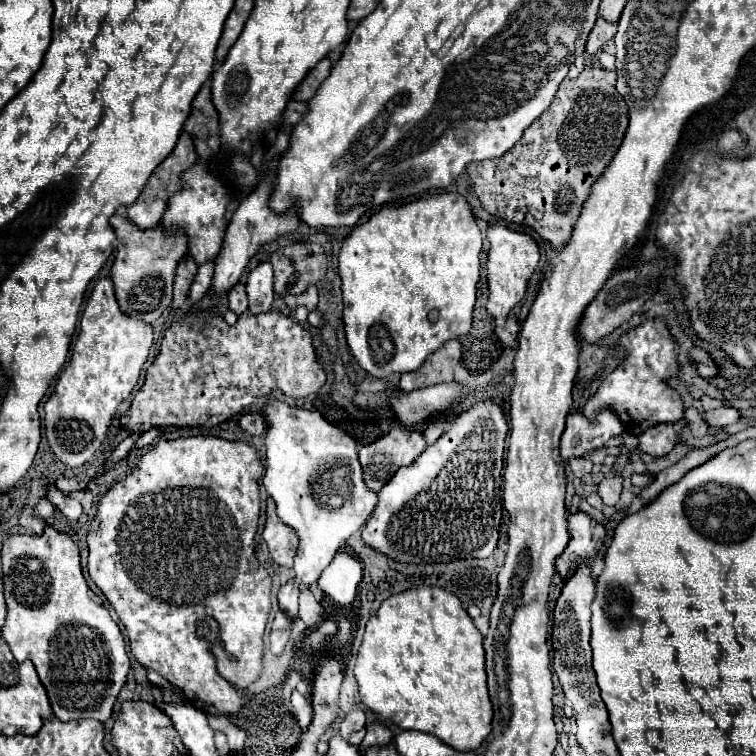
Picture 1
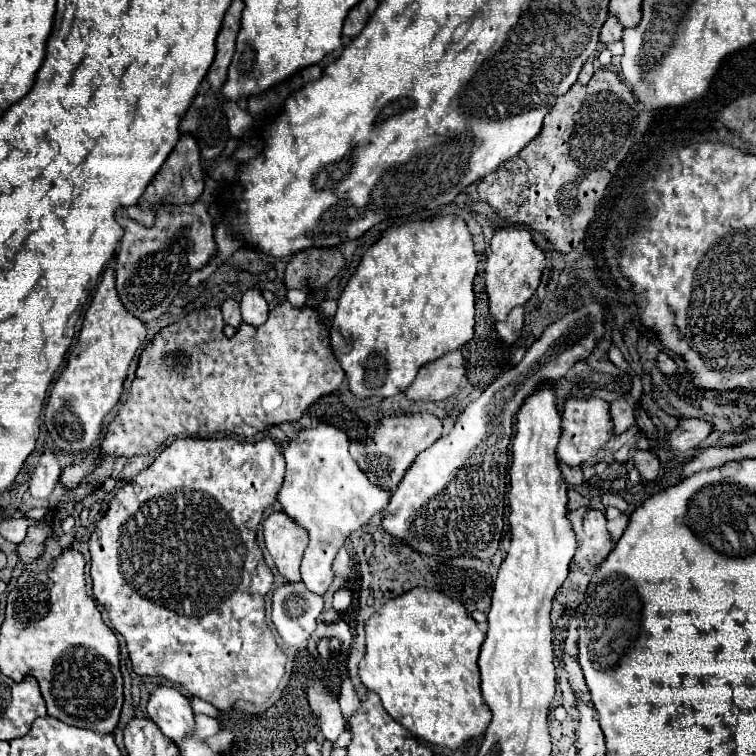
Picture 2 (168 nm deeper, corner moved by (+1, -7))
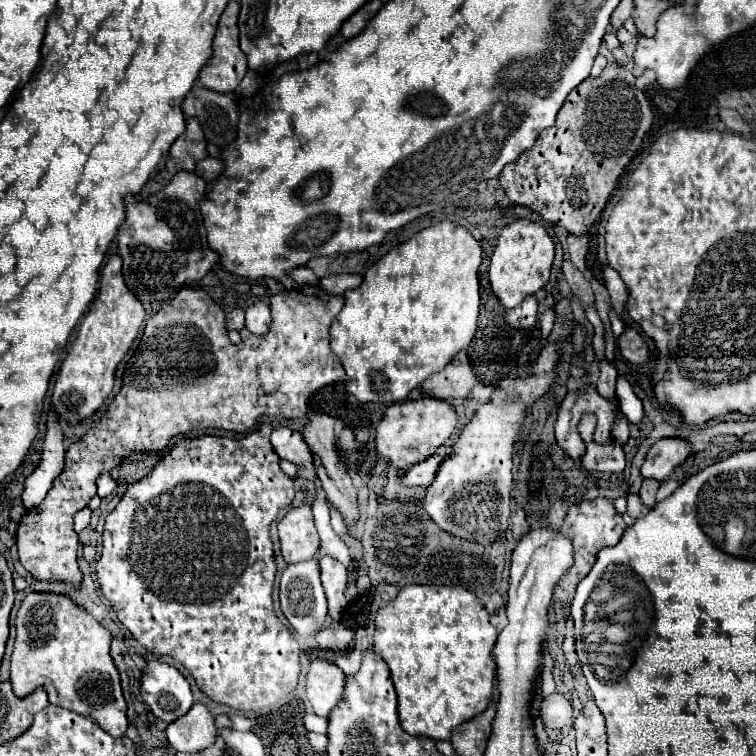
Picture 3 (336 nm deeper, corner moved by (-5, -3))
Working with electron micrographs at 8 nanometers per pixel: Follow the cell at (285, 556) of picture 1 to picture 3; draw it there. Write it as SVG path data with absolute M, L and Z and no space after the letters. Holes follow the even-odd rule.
M303 504L298 509L288 509L288 513L278 523L278 535L286 563L312 559L320 549L320 537L314 527L311 505Z

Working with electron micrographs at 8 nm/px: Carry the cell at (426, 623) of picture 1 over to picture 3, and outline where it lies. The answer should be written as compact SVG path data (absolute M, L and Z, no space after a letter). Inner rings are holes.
M406 585L398 597L376 611L374 617L374 653L380 655L392 675L398 695L400 725L410 735L450 741L452 729L480 715L492 699L494 691L494 657L492 647L498 631L490 623L490 615L478 597L464 587L440 585Z

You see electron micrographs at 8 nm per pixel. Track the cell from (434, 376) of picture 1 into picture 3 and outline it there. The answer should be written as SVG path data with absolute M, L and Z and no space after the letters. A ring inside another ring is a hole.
M460 351L454 357L454 361L446 365L444 371L428 377L428 381L424 381L418 393L444 401L456 401L456 399L464 399L474 385L476 385L476 377L470 367L468 353Z

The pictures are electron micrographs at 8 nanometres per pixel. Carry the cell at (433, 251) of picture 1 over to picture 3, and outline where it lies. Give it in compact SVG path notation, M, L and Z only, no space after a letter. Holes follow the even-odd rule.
M442 221L422 229L410 241L392 247L366 271L360 287L344 293L344 309L330 327L330 347L342 361L350 379L346 391L354 395L359 404L392 405L404 401L432 373L442 371L458 351L470 345L481 305L478 293L480 263L480 243L458 223Z

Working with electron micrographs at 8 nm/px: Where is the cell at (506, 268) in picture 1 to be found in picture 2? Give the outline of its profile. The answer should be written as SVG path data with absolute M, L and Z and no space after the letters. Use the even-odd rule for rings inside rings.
M502 227L494 233L492 243L490 243L490 255L486 259L486 293L488 293L488 303L490 303L490 315L496 321L506 321L508 313L524 305L540 285L542 271L546 267L546 257L544 253L536 247L532 241L532 235L526 229L520 227Z

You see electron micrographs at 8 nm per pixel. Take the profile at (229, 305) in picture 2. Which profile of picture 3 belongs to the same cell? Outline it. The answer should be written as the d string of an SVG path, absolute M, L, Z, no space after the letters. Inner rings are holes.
M234 307L234 309L226 315L226 327L240 331L240 329L244 327L244 309Z

